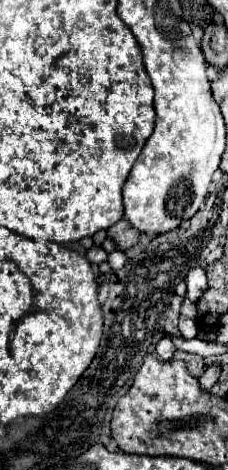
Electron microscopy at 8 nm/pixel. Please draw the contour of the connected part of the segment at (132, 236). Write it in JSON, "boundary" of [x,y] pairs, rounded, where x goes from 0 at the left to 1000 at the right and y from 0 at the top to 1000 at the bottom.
{"boundary":[[[535,466],[535,470],[518,470],[509,479],[491,479],[474,487],[474,504],[491,513],[509,513],[526,534],[553,534],[561,526],[579,526],[614,509],[614,491],[570,483],[570,474],[553,474],[553,466]]]}

